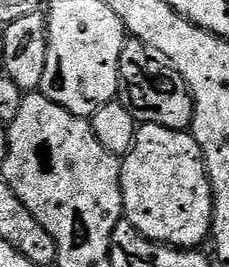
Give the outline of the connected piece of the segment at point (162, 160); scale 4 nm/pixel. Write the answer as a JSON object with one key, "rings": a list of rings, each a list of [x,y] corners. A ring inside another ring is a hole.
{"rings":[[[143,124],[138,127],[137,137],[131,146],[131,150],[126,152],[121,160],[121,189],[123,190],[123,213],[124,219],[139,230],[139,234],[146,236],[148,240],[154,240],[157,244],[164,244],[170,248],[183,248],[186,250],[197,250],[202,247],[201,243],[210,239],[213,231],[213,187],[209,184],[209,175],[205,169],[205,160],[201,157],[199,146],[195,142],[192,131],[167,130],[167,126],[155,126],[154,124]]]}

